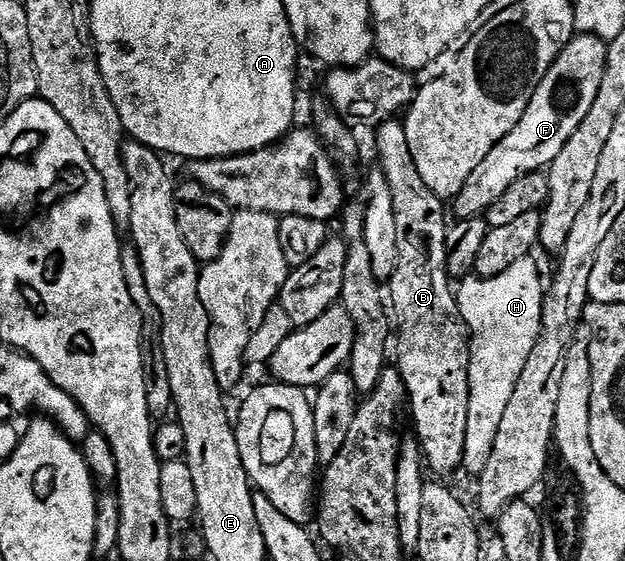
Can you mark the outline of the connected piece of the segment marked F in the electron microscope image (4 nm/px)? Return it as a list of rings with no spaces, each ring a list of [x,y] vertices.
[[[589,34],[575,35],[568,46],[564,46],[548,74],[544,74],[540,86],[536,86],[536,94],[532,94],[532,102],[528,102],[524,118],[520,118],[513,130],[490,151],[488,158],[468,174],[468,182],[464,182],[462,192],[453,197],[452,212],[458,220],[482,216],[492,202],[496,202],[496,198],[516,182],[516,178],[549,169],[556,154],[564,150],[568,138],[572,138],[580,122],[584,122],[588,110],[592,110],[592,102],[596,102],[600,78],[604,78],[606,46],[607,41]]]

